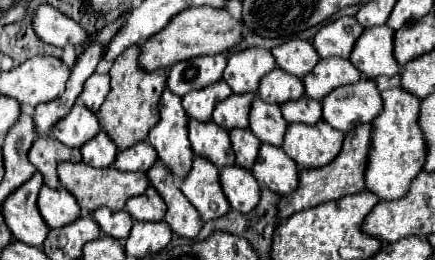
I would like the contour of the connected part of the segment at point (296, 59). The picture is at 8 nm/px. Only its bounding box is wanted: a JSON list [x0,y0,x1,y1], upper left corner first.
[271,38,319,78]

